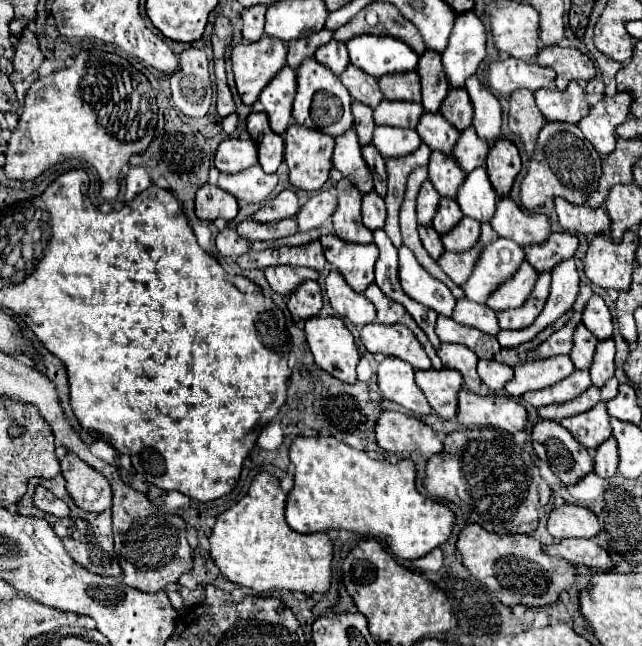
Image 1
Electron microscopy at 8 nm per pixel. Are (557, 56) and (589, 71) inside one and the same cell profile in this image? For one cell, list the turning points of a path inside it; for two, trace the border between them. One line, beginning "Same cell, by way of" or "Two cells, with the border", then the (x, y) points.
Same cell, by way of (580, 63), (588, 71)

